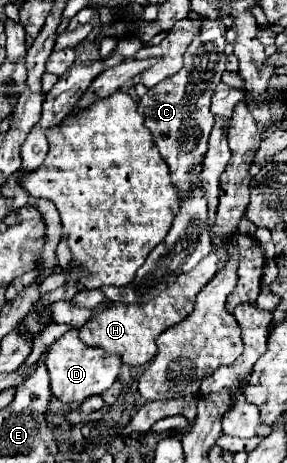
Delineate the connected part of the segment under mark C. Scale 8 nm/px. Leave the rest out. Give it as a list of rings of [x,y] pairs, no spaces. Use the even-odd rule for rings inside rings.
[[[203,20],[199,34],[193,38],[189,48],[185,50],[183,68],[161,80],[157,86],[149,88],[149,92],[139,100],[139,112],[145,116],[145,126],[153,134],[153,140],[171,170],[171,186],[179,194],[179,212],[173,218],[173,226],[167,232],[165,240],[155,246],[155,258],[149,258],[139,268],[139,282],[131,282],[127,286],[103,286],[109,302],[125,302],[125,304],[143,304],[155,298],[155,294],[163,292],[171,278],[175,280],[179,274],[197,266],[201,258],[205,258],[211,246],[211,228],[207,216],[207,200],[203,190],[203,178],[191,176],[191,170],[203,164],[207,154],[207,138],[213,128],[213,114],[209,112],[213,88],[221,82],[221,74],[225,72],[223,54],[225,48],[225,26],[219,20]]]

